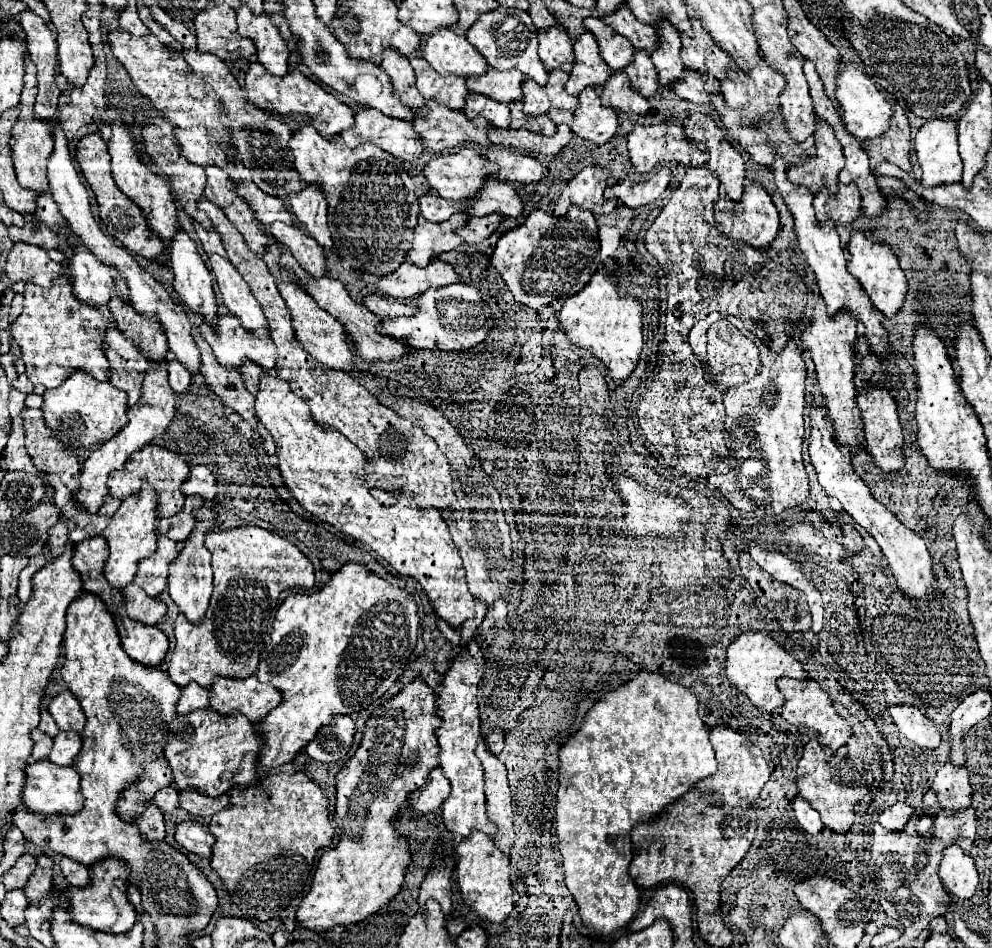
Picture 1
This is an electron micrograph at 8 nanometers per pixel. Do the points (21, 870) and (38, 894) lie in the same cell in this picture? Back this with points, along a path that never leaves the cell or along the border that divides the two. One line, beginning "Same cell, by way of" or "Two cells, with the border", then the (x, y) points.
Two cells, with the border (24, 889), (27, 885), (28, 879), (32, 876), (32, 873), (36, 868), (37, 854)

